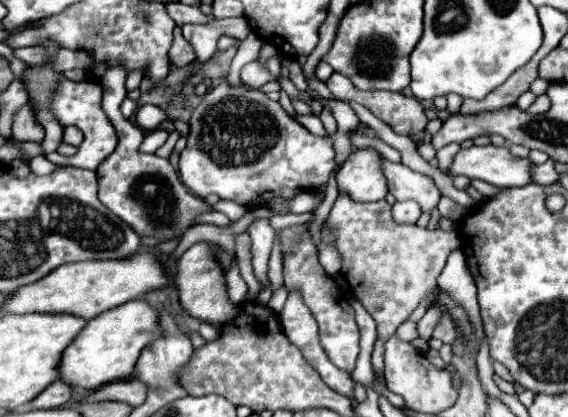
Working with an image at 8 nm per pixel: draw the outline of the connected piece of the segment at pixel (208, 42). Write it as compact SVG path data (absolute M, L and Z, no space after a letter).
M215 19L205 25L183 25L183 35L187 41L191 41L197 61L207 61L211 55L217 51L217 41L223 35L235 37L235 39L245 39L247 33L251 33L251 27L247 27L247 19Z

